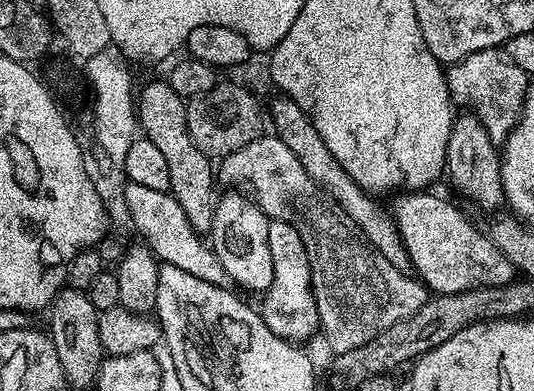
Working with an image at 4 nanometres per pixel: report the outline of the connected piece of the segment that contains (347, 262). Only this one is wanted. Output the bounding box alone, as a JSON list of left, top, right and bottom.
[215,134,425,356]

